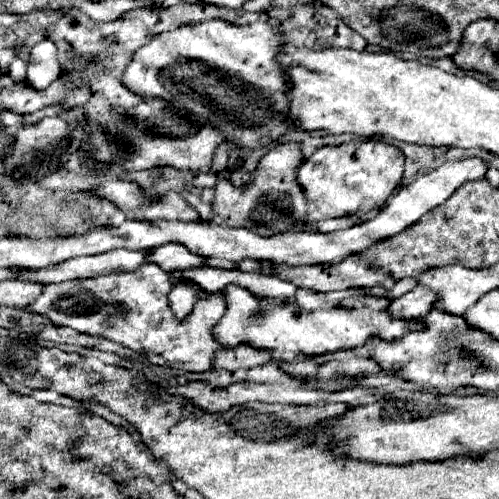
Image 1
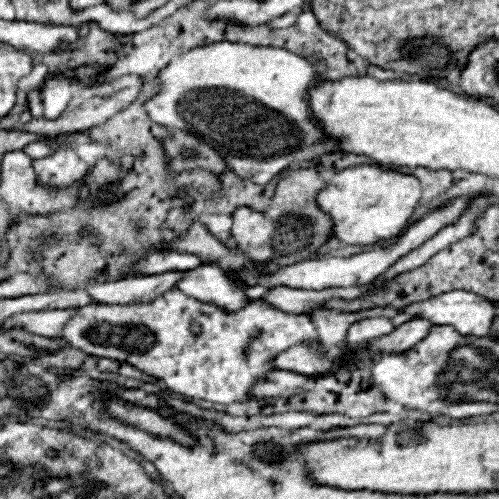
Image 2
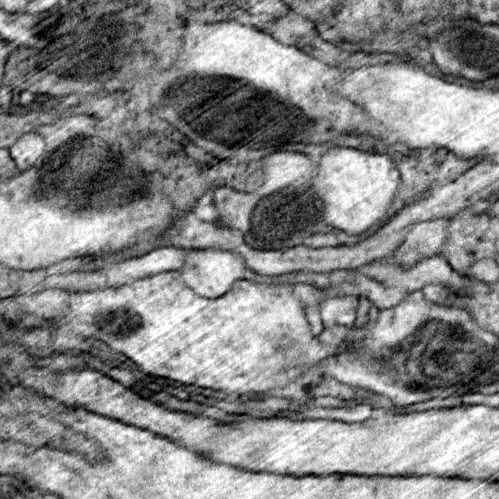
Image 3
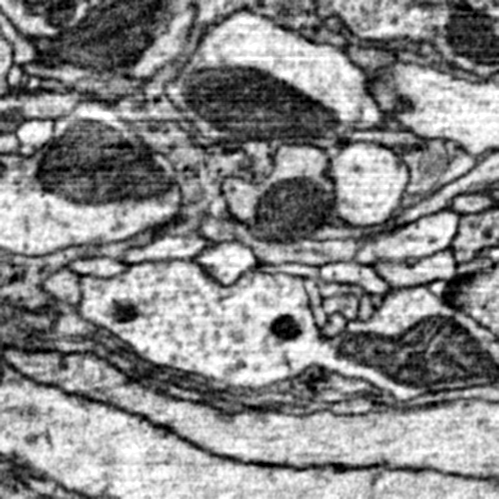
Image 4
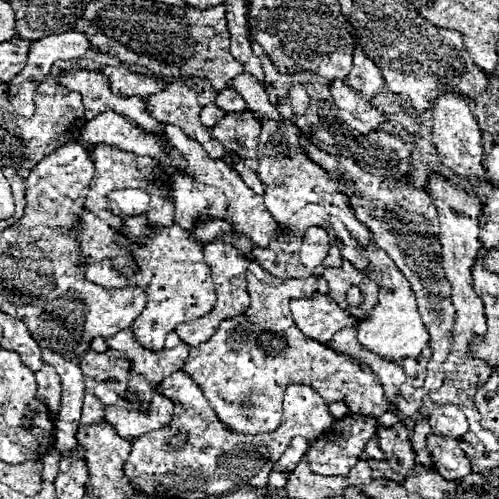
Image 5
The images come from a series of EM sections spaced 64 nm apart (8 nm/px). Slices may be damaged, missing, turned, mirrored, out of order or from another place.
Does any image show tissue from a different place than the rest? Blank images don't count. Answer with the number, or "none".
5

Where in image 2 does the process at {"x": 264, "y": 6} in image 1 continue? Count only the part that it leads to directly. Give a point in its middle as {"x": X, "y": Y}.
{"x": 287, "y": 20}

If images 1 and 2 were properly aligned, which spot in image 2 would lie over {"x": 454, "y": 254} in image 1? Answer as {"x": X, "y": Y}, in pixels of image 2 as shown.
{"x": 471, "y": 278}

